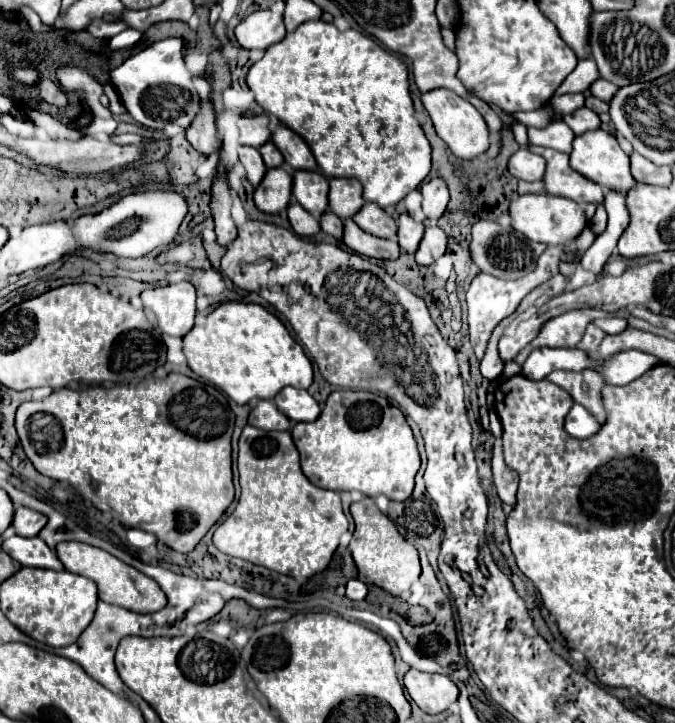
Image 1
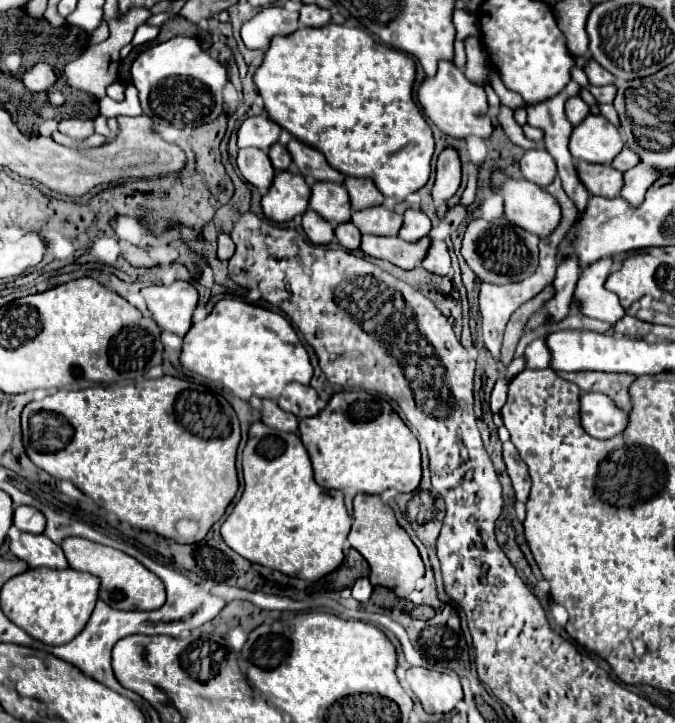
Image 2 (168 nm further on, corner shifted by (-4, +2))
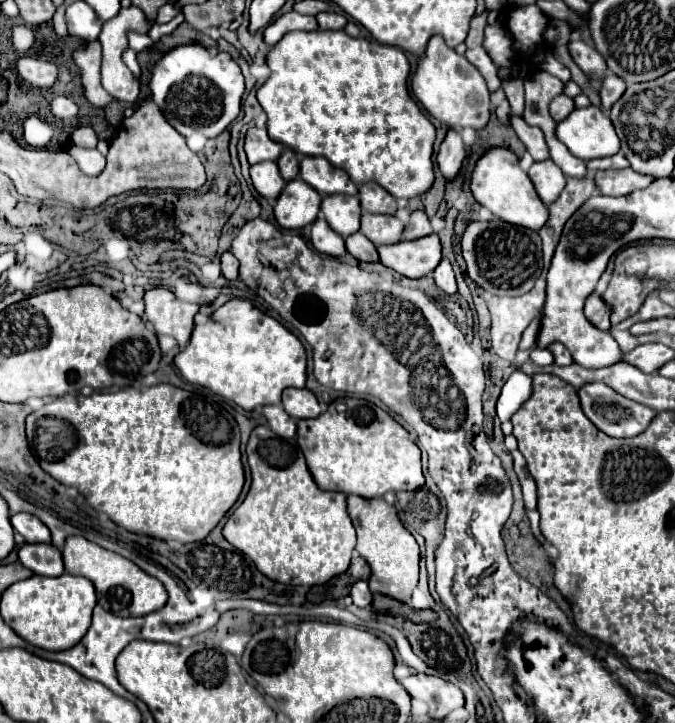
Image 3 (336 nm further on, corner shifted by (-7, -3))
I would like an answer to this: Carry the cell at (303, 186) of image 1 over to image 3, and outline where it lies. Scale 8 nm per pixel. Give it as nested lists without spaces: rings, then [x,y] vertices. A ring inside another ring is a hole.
[[[326,195],[320,209],[328,225],[342,237],[348,237],[360,229],[360,203],[358,197]]]

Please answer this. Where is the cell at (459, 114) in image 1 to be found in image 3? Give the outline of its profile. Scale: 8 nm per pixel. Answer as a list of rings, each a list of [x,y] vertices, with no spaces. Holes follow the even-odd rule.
[[[432,37],[426,49],[426,57],[420,61],[412,77],[414,97],[424,105],[424,109],[442,121],[448,127],[464,129],[472,127],[476,131],[484,129],[490,119],[490,93],[484,77],[474,65],[466,61],[464,55],[458,55],[454,49],[448,49],[442,37]]]

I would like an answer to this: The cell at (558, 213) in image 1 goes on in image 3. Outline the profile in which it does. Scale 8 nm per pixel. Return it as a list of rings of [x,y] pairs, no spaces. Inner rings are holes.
[[[496,147],[478,159],[474,173],[470,177],[470,189],[480,205],[488,207],[496,217],[500,217],[506,223],[526,227],[532,231],[540,231],[542,225],[546,225],[548,207],[542,203],[542,199],[538,199],[532,181],[518,167],[518,157],[508,149]]]

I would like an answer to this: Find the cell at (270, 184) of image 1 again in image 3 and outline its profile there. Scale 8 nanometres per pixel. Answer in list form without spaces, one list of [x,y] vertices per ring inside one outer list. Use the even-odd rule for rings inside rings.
[[[302,179],[286,183],[276,205],[274,217],[284,229],[302,229],[308,223],[314,223],[320,211],[320,195]]]

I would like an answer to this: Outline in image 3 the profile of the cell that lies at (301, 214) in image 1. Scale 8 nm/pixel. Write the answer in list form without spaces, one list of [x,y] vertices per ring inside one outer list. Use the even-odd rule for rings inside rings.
[[[322,215],[312,223],[310,239],[312,239],[312,245],[318,253],[332,255],[332,257],[340,257],[346,253],[344,239],[334,229],[330,229],[330,225],[322,219]]]

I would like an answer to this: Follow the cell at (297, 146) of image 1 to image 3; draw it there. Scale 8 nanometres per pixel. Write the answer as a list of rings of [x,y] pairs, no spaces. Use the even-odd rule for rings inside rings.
[[[302,157],[300,177],[310,187],[314,187],[320,195],[334,195],[334,193],[356,195],[358,193],[358,187],[350,181],[348,173],[338,167],[332,167],[322,157]]]

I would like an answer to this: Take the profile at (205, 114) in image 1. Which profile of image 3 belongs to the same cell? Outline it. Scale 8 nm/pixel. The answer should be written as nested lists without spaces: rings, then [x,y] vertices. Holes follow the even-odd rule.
[[[230,251],[222,253],[220,259],[222,259],[222,275],[226,279],[236,279],[238,277],[238,259]]]

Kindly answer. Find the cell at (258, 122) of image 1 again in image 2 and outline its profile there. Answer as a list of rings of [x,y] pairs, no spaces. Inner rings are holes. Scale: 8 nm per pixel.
[[[251,116],[243,120],[239,128],[237,146],[239,148],[259,148],[267,152],[279,140],[279,134],[281,134],[281,126],[273,124],[267,116]]]

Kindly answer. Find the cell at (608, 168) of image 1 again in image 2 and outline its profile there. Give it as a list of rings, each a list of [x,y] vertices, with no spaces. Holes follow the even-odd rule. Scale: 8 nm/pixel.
[[[589,114],[577,124],[569,138],[569,152],[593,164],[611,164],[611,158],[623,148],[619,130],[601,114]]]

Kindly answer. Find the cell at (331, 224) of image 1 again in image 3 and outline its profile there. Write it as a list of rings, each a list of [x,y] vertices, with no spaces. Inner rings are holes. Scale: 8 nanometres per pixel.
[[[360,231],[346,237],[346,249],[350,255],[354,255],[360,261],[378,261],[376,245],[370,243],[370,239],[366,239]]]

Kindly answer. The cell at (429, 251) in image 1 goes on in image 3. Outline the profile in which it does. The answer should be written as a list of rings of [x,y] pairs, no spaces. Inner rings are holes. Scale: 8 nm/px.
[[[444,257],[442,261],[440,261],[440,265],[434,269],[434,273],[432,273],[432,277],[434,277],[434,281],[436,281],[436,285],[442,289],[442,291],[446,291],[446,293],[456,293],[456,279],[454,279],[454,271],[452,271],[452,265],[450,265],[450,261]]]

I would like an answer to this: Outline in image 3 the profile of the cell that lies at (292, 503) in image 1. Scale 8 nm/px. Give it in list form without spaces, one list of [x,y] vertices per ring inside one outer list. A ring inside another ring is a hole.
[[[256,427],[246,445],[248,465],[252,471],[252,485],[242,505],[228,517],[224,525],[224,539],[248,555],[254,565],[272,581],[290,585],[322,585],[332,577],[344,573],[350,565],[356,533],[346,511],[346,495],[318,489],[304,455],[294,439],[282,439],[268,427]]]

